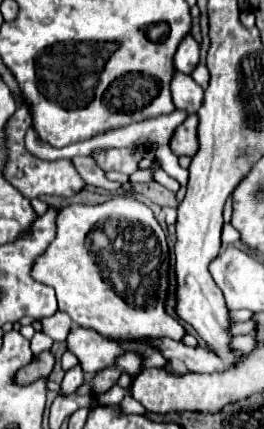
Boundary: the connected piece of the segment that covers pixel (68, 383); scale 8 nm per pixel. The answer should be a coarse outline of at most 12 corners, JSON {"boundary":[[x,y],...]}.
{"boundary":[[80,364],[66,370],[62,394],[72,394],[84,382]]}

